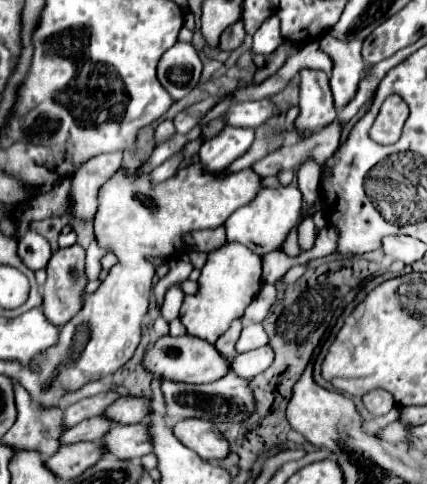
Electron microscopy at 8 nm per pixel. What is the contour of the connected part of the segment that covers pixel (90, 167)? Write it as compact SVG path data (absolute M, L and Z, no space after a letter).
M101 154L93 160L81 164L73 176L73 210L71 214L89 218L97 210L97 192L101 190L101 184L113 176L113 172L119 168L121 156L113 154Z

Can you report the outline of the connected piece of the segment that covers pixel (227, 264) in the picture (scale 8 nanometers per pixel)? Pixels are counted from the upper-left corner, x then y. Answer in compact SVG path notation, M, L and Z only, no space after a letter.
M227 242L223 248L209 252L209 260L207 260L207 264L201 270L201 276L199 276L197 284L199 284L199 290L193 296L185 296L185 300L183 300L183 306L181 306L181 322L183 322L183 326L187 328L189 334L193 334L197 338L203 338L203 340L207 340L211 344L215 344L217 338L229 328L231 320L241 318L245 306L259 292L259 288L261 288L261 258L255 252L251 252L249 248L245 248L243 244Z

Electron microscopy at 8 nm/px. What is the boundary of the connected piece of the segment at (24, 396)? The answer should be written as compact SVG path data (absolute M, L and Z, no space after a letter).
M15 382L17 392L17 422L1 438L5 446L15 450L39 450L45 456L53 456L61 448L61 432L65 432L63 410L43 410L31 404L29 394Z

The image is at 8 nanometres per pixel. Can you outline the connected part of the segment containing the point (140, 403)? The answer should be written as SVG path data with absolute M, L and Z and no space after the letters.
M121 396L117 402L113 402L107 410L105 416L119 424L137 424L145 418L145 412L149 412L151 400L145 396Z

